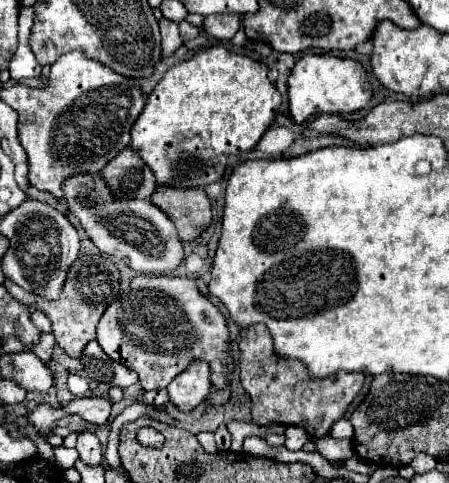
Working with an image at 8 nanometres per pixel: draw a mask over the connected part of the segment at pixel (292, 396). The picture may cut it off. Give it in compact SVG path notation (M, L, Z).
M251 325L239 341L241 385L251 397L251 415L257 425L297 425L315 437L325 437L335 421L339 421L349 403L363 387L365 375L339 371L321 381L309 381L301 363L283 363L271 355L271 335L265 325Z

